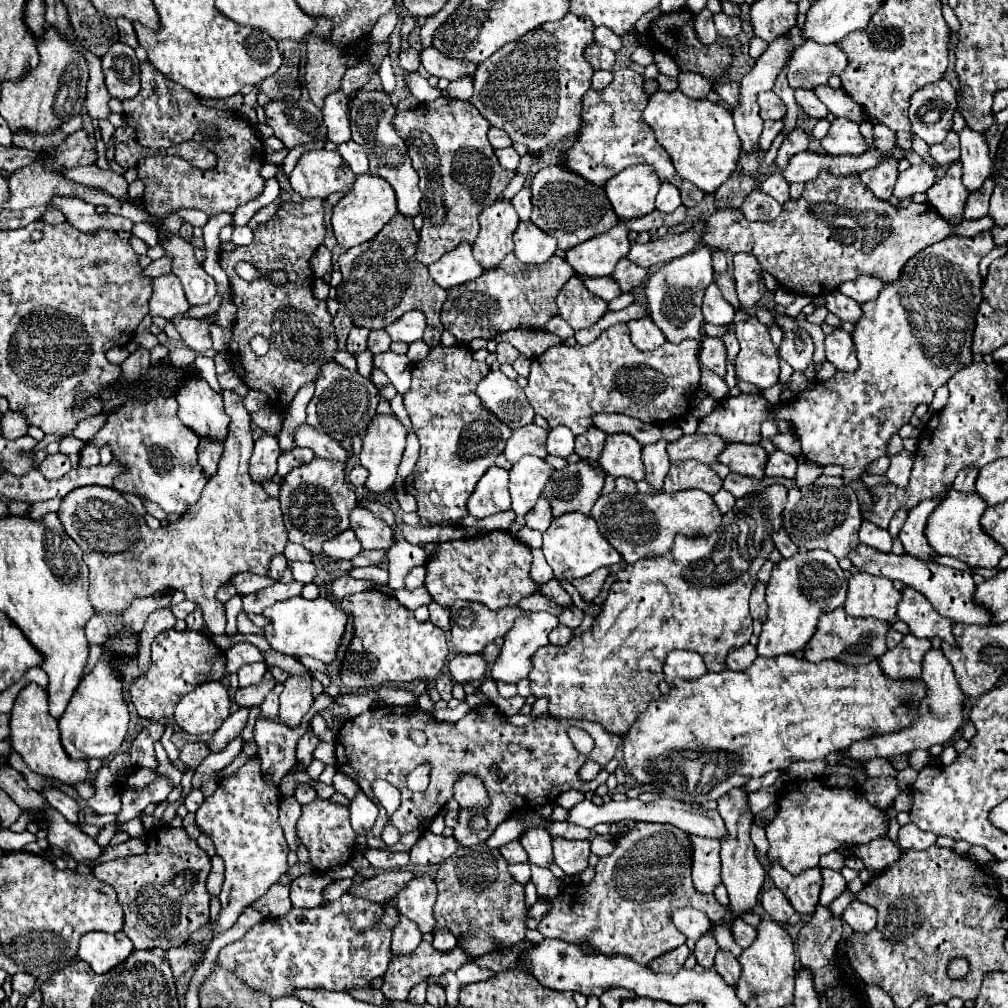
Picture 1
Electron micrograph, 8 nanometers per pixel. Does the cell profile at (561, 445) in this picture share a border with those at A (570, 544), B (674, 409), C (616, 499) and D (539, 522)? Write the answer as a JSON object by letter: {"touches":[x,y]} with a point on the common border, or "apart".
{"A":"apart","B":{"touches":[566,427]},"C":"apart","D":"apart"}

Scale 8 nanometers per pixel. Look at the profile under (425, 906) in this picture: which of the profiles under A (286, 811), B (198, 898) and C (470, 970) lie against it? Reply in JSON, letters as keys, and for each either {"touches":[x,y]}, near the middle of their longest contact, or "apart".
{"A":"apart","B":"apart","C":"apart"}

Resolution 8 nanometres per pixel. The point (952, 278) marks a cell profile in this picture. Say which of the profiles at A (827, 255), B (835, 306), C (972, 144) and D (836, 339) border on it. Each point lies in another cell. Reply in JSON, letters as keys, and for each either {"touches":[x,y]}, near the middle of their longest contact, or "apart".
{"A":{"touches":[914,256]},"B":{"touches":[862,314]},"C":"apart","D":{"touches":[855,354]}}

